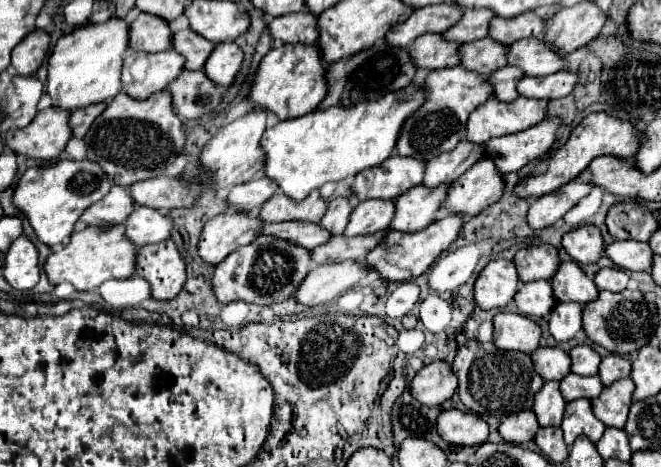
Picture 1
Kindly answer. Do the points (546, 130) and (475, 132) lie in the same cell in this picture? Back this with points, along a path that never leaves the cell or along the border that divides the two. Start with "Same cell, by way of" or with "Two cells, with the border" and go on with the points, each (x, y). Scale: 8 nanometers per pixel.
Two cells, with the border (481, 144), (486, 144), (488, 139), (520, 133), (520, 131), (525, 131), (546, 118)

